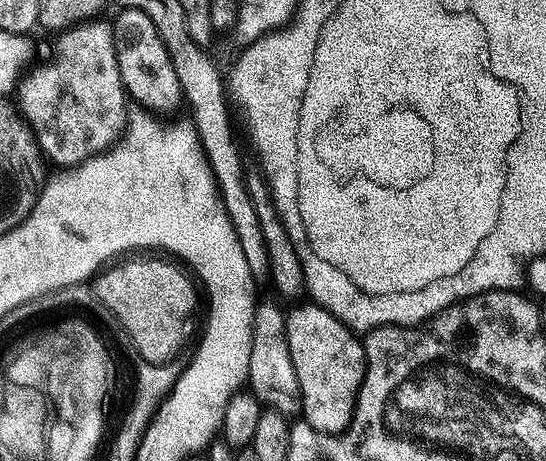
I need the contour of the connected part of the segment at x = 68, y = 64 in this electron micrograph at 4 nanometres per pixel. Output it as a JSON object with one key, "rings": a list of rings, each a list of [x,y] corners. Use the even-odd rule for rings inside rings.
{"rings":[[[103,18],[88,20],[86,24],[79,24],[75,28],[58,33],[54,40],[51,57],[40,64],[32,63],[20,79],[17,85],[17,107],[20,116],[31,128],[35,141],[39,143],[39,149],[50,163],[52,160],[55,164],[78,166],[84,160],[106,153],[116,143],[114,140],[119,135],[124,135],[129,124],[129,97],[119,69],[115,29],[110,23],[107,25]]]}

